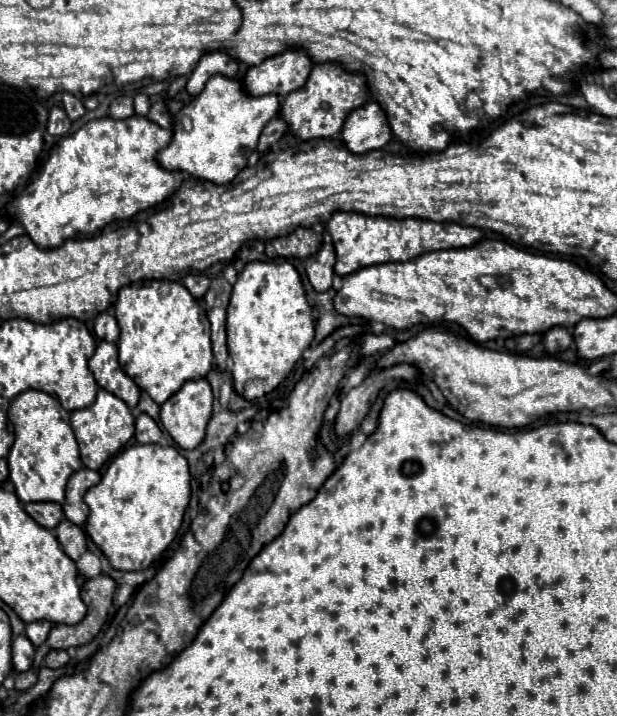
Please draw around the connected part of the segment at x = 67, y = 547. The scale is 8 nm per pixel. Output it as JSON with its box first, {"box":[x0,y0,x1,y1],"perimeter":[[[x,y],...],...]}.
{"box":[57,520,87,562],"perimeter":[[[61,520],[61,524],[57,526],[57,540],[63,546],[65,554],[75,562],[81,558],[81,554],[87,552],[87,538],[83,528],[69,520]]]}

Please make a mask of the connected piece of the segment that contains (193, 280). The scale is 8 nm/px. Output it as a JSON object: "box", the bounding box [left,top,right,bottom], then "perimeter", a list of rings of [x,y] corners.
{"box":[183,274,209,300],"perimeter":[[[189,274],[183,278],[183,284],[191,292],[191,296],[197,300],[201,300],[203,294],[207,294],[207,290],[209,290],[209,278],[203,274]]]}

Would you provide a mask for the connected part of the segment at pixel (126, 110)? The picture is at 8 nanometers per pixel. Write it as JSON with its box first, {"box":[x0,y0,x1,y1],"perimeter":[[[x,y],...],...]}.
{"box":[109,96,133,120],"perimeter":[[[119,96],[111,102],[111,108],[109,108],[109,114],[115,118],[115,120],[123,120],[123,118],[129,118],[133,116],[133,98],[131,96]]]}

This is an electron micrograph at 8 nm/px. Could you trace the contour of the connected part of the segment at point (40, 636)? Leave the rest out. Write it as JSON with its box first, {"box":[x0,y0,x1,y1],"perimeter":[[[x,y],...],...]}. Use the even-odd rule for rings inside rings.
{"box":[25,620,53,646],"perimeter":[[[37,620],[37,622],[27,624],[25,634],[27,634],[27,638],[33,642],[33,646],[41,646],[41,644],[47,640],[47,634],[49,634],[51,626],[53,626],[53,624],[47,622],[47,620]]]}

